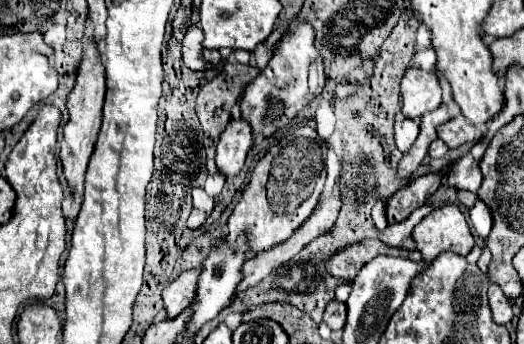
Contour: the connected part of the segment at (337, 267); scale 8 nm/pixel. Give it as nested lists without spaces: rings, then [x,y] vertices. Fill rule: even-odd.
[[[364,240],[356,246],[350,246],[350,248],[342,250],[334,258],[330,258],[326,262],[326,268],[334,278],[342,278],[342,280],[352,282],[352,278],[356,278],[358,270],[366,262],[370,262],[378,254],[384,254],[384,248],[386,246],[380,240]]]

